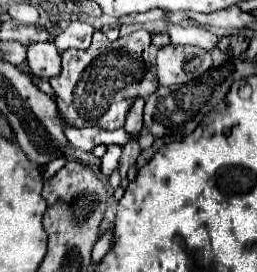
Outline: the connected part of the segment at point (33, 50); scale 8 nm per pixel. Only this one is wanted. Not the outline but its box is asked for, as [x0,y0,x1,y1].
[26,42,60,78]

